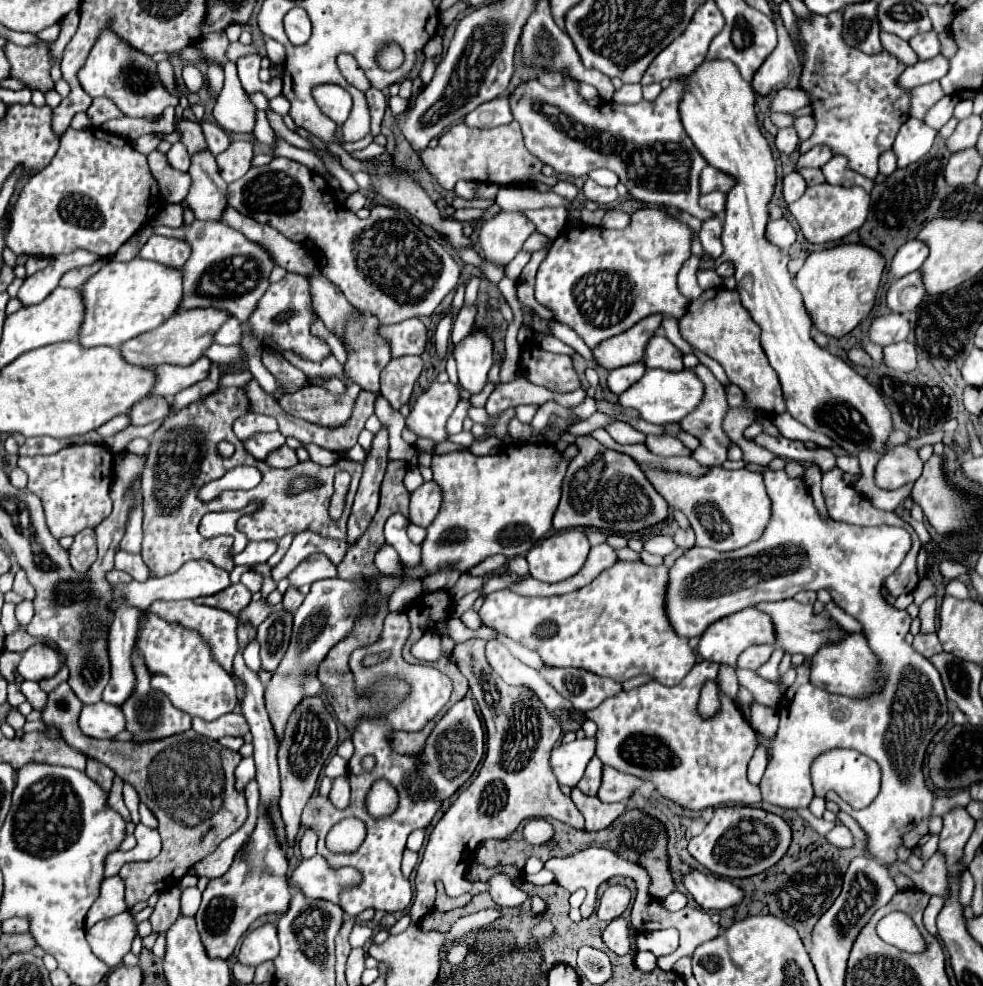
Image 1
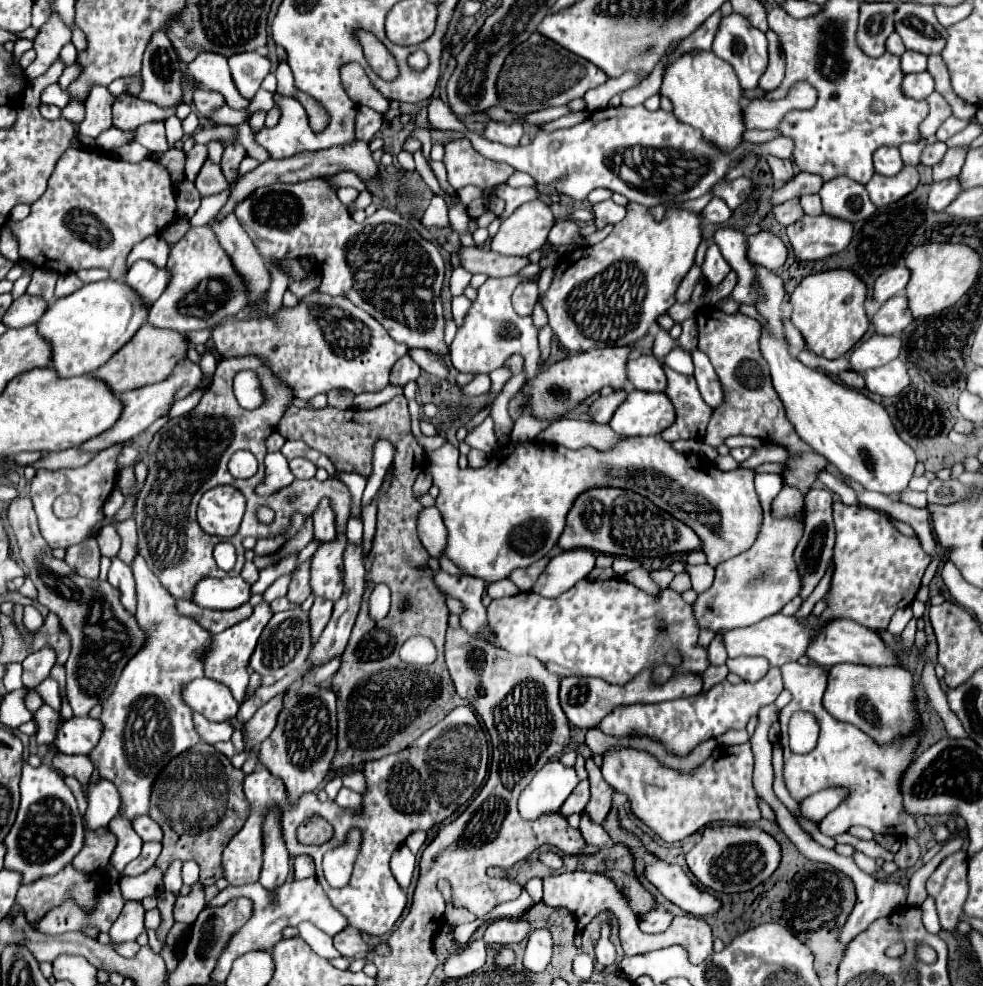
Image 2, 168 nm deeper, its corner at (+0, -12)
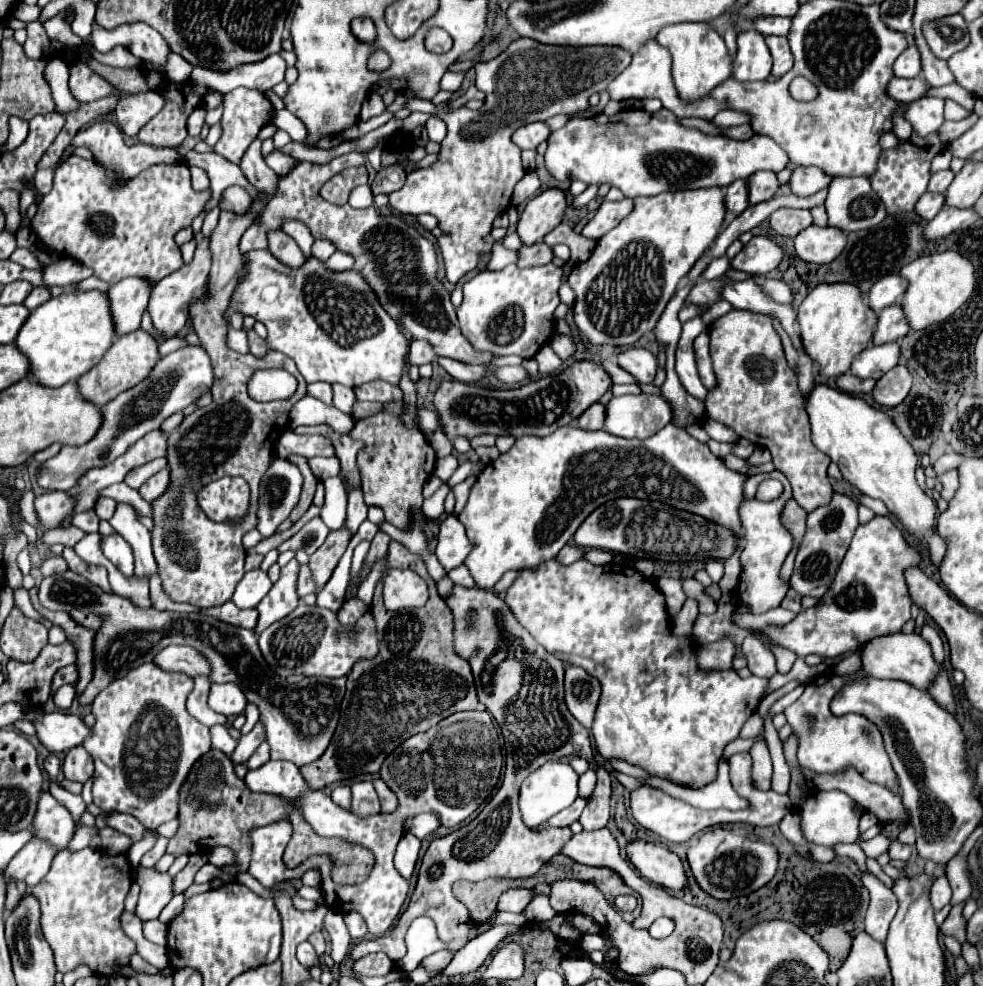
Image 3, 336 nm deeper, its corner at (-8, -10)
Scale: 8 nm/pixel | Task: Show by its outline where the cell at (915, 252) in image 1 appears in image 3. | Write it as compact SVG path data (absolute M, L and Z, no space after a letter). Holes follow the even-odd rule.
M887 275L881 277L869 291L869 307L879 313L881 309L895 305L903 299L903 293L907 289L907 281L901 275Z

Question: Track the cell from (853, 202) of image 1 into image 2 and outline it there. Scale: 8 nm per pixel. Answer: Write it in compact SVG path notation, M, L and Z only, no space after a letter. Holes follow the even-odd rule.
M805 215L803 219L787 227L789 243L795 255L803 261L817 261L843 251L851 241L851 233L851 223L833 219L829 215Z

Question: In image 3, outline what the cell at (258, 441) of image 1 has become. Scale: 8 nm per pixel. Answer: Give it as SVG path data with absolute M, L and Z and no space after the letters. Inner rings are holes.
M273 459L261 481L259 495L259 533L271 537L279 523L283 523L291 509L299 503L303 477L289 459Z

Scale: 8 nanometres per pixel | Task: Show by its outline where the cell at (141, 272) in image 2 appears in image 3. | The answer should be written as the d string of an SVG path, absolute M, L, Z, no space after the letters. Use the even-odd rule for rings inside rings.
M125 277L109 289L111 313L115 313L115 329L119 329L119 335L139 329L153 287L145 277Z

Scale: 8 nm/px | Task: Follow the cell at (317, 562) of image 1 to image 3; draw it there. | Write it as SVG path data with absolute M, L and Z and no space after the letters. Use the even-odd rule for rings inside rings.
M361 489L349 493L349 505L347 505L347 519L345 519L345 529L349 529L351 535L357 533L359 525L367 519L367 505L363 501Z

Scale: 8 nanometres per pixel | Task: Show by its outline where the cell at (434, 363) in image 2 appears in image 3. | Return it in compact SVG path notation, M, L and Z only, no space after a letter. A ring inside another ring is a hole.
M439 357L437 363L457 381L461 383L475 383L479 381L483 375L485 375L485 367L483 365L467 365L467 363L461 363L461 361L455 361L455 359L447 359L447 357Z

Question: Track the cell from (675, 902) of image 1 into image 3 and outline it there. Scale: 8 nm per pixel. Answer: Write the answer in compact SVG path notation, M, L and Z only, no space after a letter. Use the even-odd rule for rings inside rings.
M659 917L659 919L655 919L655 923L649 927L649 933L651 933L651 937L655 937L655 939L665 939L665 937L669 937L669 935L673 933L673 927L675 927L675 923L673 923L671 919Z

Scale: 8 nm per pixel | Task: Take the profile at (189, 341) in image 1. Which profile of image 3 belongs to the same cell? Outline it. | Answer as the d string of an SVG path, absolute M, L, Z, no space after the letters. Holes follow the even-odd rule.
M137 329L133 333L127 333L127 335L119 337L115 341L115 345L111 345L111 349L107 351L107 357L103 357L103 361L99 365L95 365L95 369L91 369L83 377L79 377L77 385L79 385L81 395L85 399L89 399L91 403L103 407L113 397L117 397L119 393L131 389L137 383L141 383L143 379L147 379L151 369L159 363L159 359L161 359L161 353L159 353L157 341L147 331Z

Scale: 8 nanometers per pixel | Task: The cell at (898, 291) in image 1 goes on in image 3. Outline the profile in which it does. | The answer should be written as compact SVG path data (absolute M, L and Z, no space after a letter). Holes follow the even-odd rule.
M891 305L887 309L883 309L879 313L879 321L877 321L877 329L873 335L873 343L889 343L889 341L897 341L901 337L905 337L909 333L909 323L907 317L901 309L901 305Z

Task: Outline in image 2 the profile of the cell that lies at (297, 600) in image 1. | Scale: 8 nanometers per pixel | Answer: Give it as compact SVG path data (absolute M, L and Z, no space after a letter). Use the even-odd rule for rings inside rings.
M307 559L305 563L301 563L301 567L291 575L287 597L293 603L301 605L311 595L311 587L309 587L309 565L311 565L311 559Z

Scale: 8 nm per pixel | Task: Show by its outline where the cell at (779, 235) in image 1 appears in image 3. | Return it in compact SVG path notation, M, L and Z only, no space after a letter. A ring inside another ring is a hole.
M753 237L731 261L735 269L749 275L765 275L783 261L783 249L769 237Z

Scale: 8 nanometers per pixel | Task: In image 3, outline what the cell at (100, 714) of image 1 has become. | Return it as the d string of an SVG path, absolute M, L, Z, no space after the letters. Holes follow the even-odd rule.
M61 711L37 715L33 723L37 727L39 741L51 753L63 753L73 747L79 747L93 733L93 727L85 725L85 721L81 717L61 713Z

